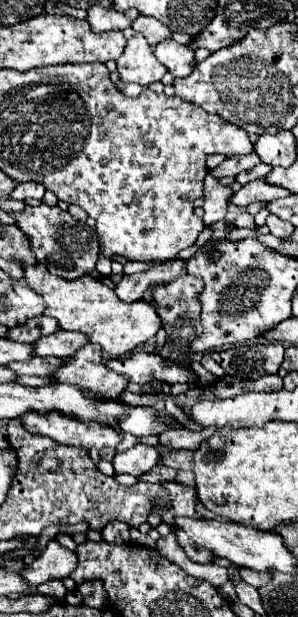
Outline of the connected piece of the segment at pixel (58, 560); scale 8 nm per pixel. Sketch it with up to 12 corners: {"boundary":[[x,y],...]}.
{"boundary":[[57,541],[19,575],[29,589],[69,577],[75,553]]}

